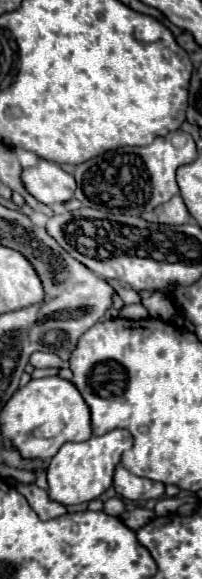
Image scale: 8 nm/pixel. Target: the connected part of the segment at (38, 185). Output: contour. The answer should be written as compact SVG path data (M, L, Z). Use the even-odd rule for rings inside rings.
M38 161L34 167L22 169L24 189L44 205L62 205L74 197L76 181L60 165Z

